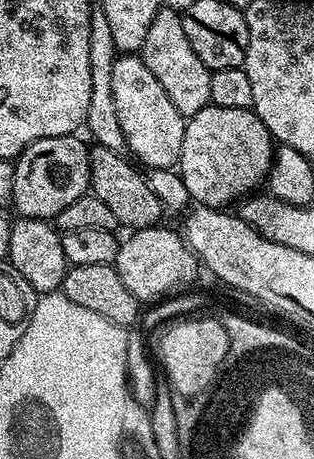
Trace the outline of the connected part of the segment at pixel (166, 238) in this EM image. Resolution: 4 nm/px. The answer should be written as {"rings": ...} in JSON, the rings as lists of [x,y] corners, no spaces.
{"rings":[[[160,224],[146,226],[128,235],[120,241],[113,265],[122,284],[139,303],[155,304],[196,285],[195,277],[201,271],[201,263],[178,229],[170,230],[166,224]]]}

